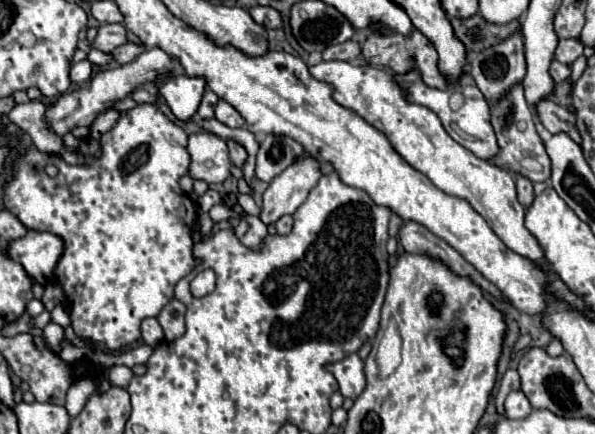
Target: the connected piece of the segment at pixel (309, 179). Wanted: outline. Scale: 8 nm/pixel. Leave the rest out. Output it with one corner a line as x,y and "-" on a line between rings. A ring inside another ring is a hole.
313,155
301,157
269,183
263,193
259,219
265,225
275,225
283,215
293,215
319,177
319,161

